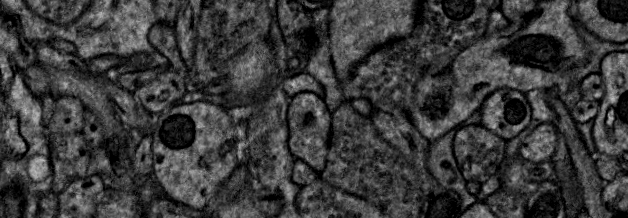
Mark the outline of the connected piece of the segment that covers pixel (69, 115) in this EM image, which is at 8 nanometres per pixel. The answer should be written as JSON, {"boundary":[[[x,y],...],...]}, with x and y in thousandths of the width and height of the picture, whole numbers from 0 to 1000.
{"boundary":[[[115,440],[92,445],[81,546],[73,573],[78,619],[129,610],[134,569],[135,491]]]}

